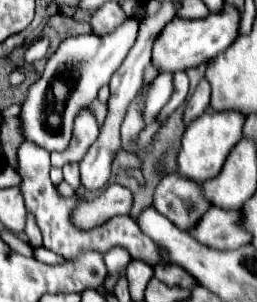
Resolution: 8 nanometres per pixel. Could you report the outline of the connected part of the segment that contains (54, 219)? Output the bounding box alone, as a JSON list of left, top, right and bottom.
[16,142,164,266]

